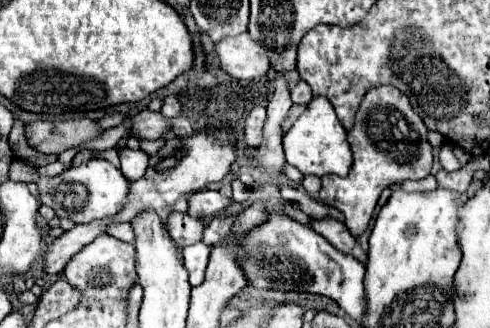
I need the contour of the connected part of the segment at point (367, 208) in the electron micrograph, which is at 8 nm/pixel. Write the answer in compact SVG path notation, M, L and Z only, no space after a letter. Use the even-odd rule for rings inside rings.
M378 85L372 87L372 91L366 91L356 111L354 127L348 131L348 143L354 153L350 173L346 177L322 177L318 197L324 205L342 211L346 227L358 237L368 227L382 189L408 179L424 179L430 173L432 145L428 143L428 127L410 107L410 99L390 85Z

